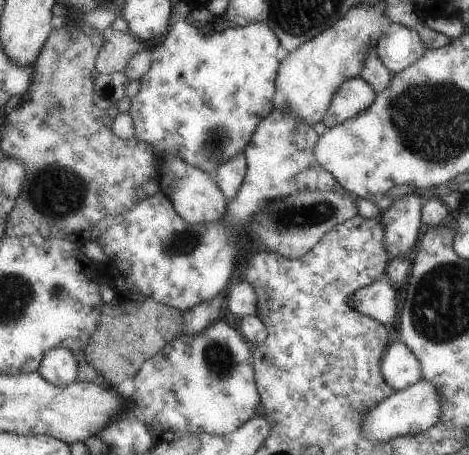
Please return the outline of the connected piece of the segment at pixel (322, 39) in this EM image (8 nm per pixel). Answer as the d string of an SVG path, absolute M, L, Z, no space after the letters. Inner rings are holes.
M380 2L352 6L331 27L287 54L275 80L274 109L288 111L307 125L322 122L338 87L359 76L369 50L391 26L388 15L377 4Z

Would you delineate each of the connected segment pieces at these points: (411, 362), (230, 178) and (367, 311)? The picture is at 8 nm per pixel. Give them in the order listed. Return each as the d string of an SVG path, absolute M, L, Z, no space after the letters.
M401 340L387 346L381 363L382 376L395 391L422 379L420 361Z
M242 153L216 167L214 179L228 202L238 194L246 173L247 162Z
M383 277L357 290L348 298L347 303L360 314L384 325L391 322L396 314L395 296L390 282Z

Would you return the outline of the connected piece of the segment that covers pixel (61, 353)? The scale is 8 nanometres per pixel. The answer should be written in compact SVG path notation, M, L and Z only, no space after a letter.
M58 346L44 355L37 373L56 386L68 386L78 381L79 363L71 350Z

